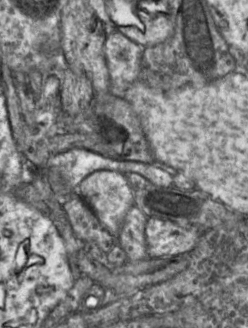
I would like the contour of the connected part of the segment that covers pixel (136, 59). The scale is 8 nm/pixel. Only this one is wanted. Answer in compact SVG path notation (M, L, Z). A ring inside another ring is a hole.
M119 31L107 35L104 52L114 95L123 98L128 87L140 78L142 49Z

